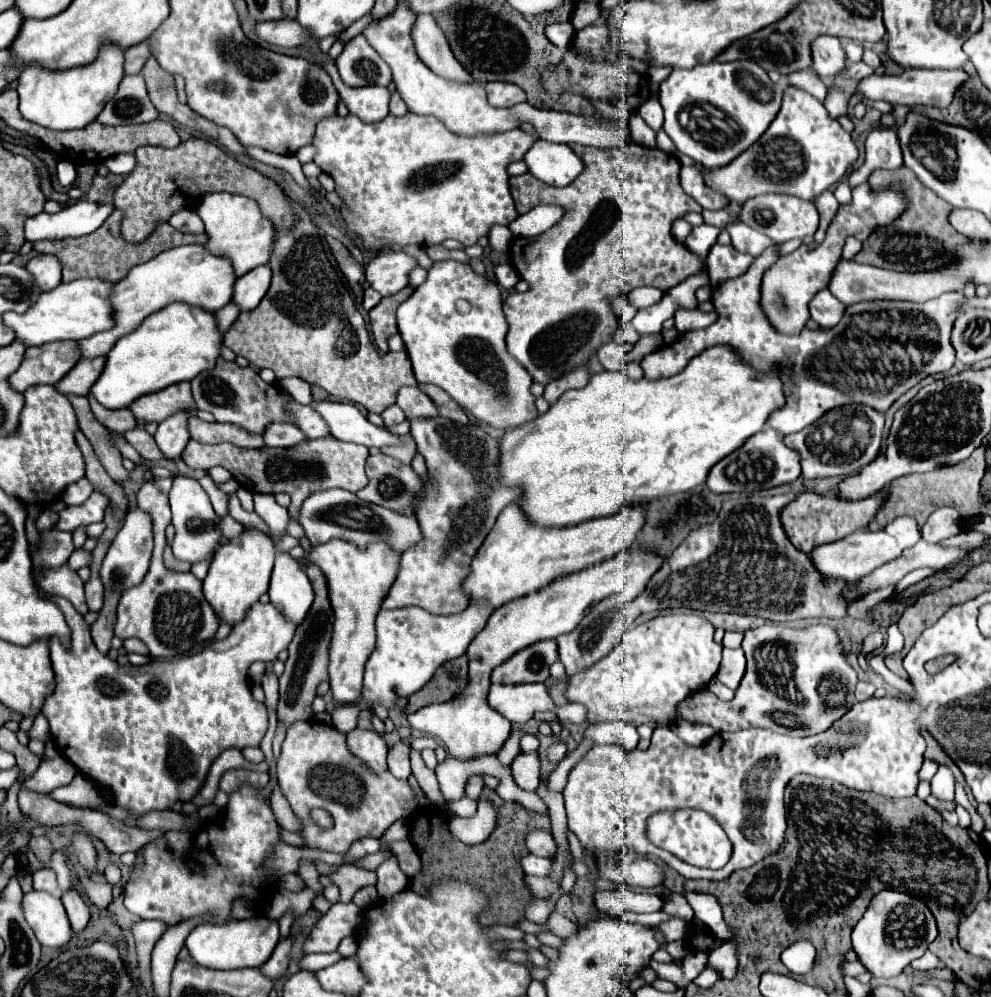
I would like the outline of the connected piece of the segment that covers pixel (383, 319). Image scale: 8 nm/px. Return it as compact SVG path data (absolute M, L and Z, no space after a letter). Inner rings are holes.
M407 286L395 296L383 298L373 310L369 310L369 322L371 322L371 332L375 338L375 344L381 352L389 352L387 348L387 338L397 332L397 320L395 320L395 310L397 306L411 296L413 288Z

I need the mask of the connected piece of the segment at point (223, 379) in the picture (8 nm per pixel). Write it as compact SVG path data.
M219 358L213 370L203 372L191 380L191 388L197 410L211 412L217 422L231 422L253 434L261 434L261 430L265 430L265 426L271 422L291 422L283 408L285 398L277 394L277 386L263 382L249 366L241 368L235 362Z

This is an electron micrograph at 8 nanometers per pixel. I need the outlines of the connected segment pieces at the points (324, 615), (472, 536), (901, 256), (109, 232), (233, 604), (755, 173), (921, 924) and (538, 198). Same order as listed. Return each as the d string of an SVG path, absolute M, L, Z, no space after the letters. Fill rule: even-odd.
M317 566L307 568L307 576L311 580L315 600L311 604L311 610L307 612L305 620L297 626L295 636L289 644L289 658L285 662L285 672L279 678L279 704L277 704L277 720L283 720L283 726L289 728L297 720L309 720L313 718L311 702L315 698L315 690L321 680L327 680L327 648L331 640L331 626L333 626L333 610L329 606L327 586L321 570Z
M441 416L411 418L411 436L435 482L417 506L423 538L401 554L399 574L383 600L383 608L419 606L431 614L463 612L469 600L461 592L461 582L469 572L469 562L501 510L519 498L519 490L501 488L497 482L499 442L481 428L463 426Z
M909 168L901 170L875 170L869 176L869 184L873 190L889 188L891 184L899 184L909 198L907 210L895 218L889 226L879 226L875 228L869 238L863 242L863 248L859 254L855 254L857 264L869 264L877 268L887 268L887 270L927 270L927 268L937 268L939 264L953 260L953 248L957 242L965 242L965 236L961 236L949 222L947 214L951 212L951 206L937 198L929 188L921 186L917 176Z
M113 212L93 234L81 236L81 238L65 238L61 242L37 242L35 244L35 252L43 252L43 254L53 254L59 258L61 266L63 266L63 282L73 282L79 278L99 278L105 282L117 282L121 280L129 268L143 264L151 258L155 258L157 254L161 254L163 250L171 250L177 246L185 246L185 236L171 228L167 222L159 224L157 230L141 244L127 244L121 234L119 234L119 224L121 224L123 214L121 212Z
M249 528L239 538L233 538L217 548L207 578L203 580L203 596L221 622L229 626L239 624L249 608L259 600L259 596L267 592L269 570L273 570L273 556L275 548L271 538L267 538L263 532Z
M787 86L777 118L767 132L731 164L709 172L707 184L721 190L731 202L745 202L759 194L793 194L813 202L813 198L841 182L857 160L859 150L841 124L829 118L823 104L801 88Z
M883 890L875 894L867 912L857 922L851 934L855 954L873 978L899 976L905 970L905 966L909 966L915 958L923 956L927 946L935 938L937 938L935 918L925 906L925 902L895 890ZM907 926L911 926L909 932L907 932Z
M581 144L569 146L585 164L581 176L577 176L569 186L547 186L529 174L513 176L509 180L519 214L525 214L540 204L565 208L563 218L553 228L533 238L515 238L509 248L511 264L517 274L529 282L529 290L523 294L513 292L503 302L503 312L509 324L505 338L507 352L531 374L533 382L539 384L557 380L569 370L583 366L601 344L613 340L619 322L611 310L611 300L625 292L623 286L657 286L665 292L685 278L705 270L705 262L671 236L671 224L675 218L681 218L685 212L701 210L701 206L681 188L681 164L673 154L641 144L617 150L599 150Z

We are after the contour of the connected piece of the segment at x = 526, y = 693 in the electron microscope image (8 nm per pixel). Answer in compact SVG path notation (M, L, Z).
M493 684L489 690L489 704L511 722L525 724L535 712L555 710L551 696L543 684L521 684L501 686Z

